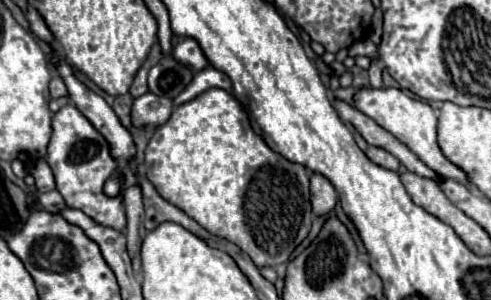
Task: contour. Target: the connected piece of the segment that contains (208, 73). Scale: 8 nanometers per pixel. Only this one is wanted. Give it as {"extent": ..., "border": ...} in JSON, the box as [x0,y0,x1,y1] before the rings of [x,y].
{"extent":[173,66,231,106],"border":[[[207,66],[205,70],[197,72],[197,74],[193,76],[193,80],[189,82],[189,86],[187,86],[173,102],[175,102],[175,106],[185,104],[185,102],[193,100],[195,96],[199,96],[201,92],[205,92],[205,90],[209,90],[209,88],[223,88],[223,90],[229,92],[229,90],[231,90],[231,80],[229,80],[223,72],[219,72],[217,68]]]}

